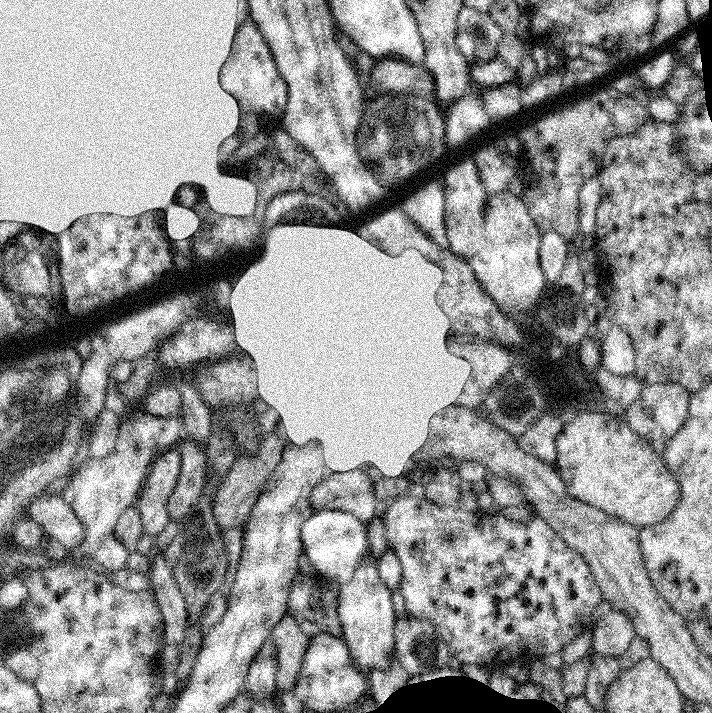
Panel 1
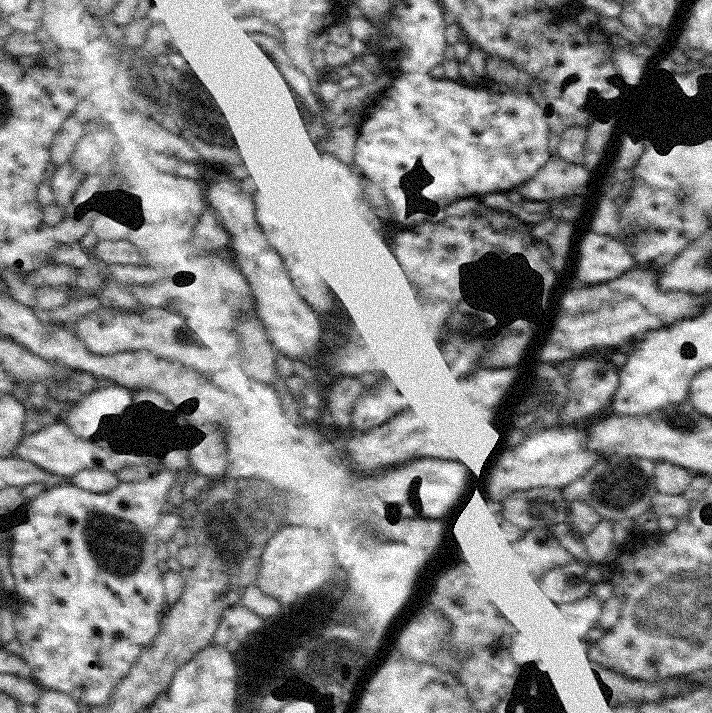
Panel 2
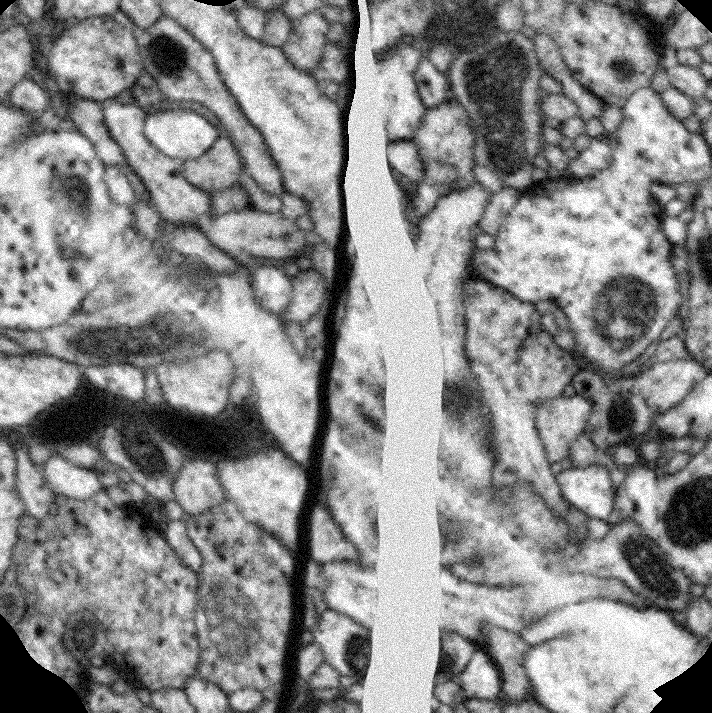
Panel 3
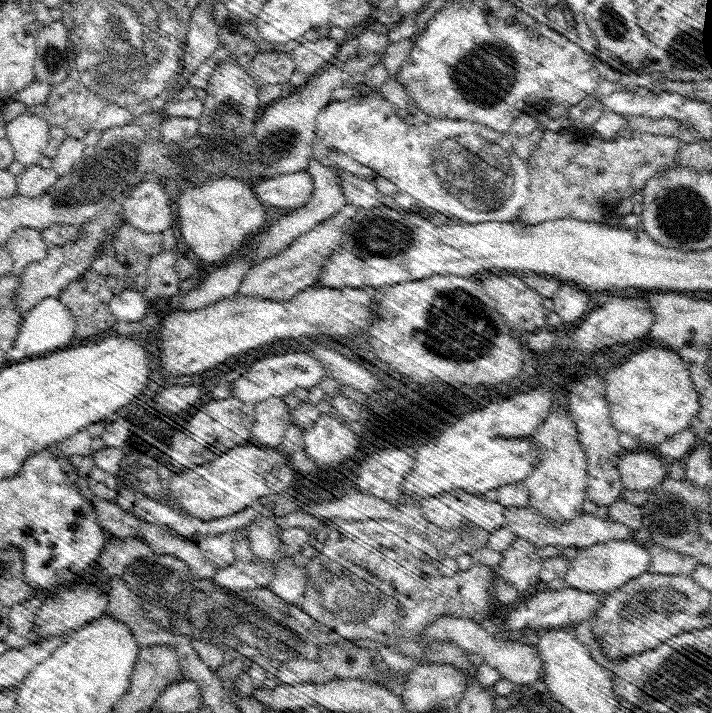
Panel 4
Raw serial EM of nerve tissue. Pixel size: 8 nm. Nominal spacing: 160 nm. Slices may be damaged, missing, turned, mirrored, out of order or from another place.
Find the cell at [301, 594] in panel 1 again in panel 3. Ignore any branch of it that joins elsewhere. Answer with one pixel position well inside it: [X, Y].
[144, 93]

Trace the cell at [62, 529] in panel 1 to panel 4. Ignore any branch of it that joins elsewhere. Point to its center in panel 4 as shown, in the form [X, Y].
[29, 134]

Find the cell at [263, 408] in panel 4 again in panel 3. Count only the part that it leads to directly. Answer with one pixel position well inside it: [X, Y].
[309, 290]

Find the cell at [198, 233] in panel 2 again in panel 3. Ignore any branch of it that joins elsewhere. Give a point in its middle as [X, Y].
[403, 157]

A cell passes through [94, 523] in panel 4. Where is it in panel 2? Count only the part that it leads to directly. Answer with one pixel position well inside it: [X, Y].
[92, 590]

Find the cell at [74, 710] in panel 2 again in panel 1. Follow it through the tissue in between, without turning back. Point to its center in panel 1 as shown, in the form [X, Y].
[613, 632]

